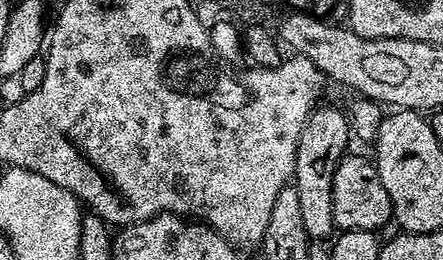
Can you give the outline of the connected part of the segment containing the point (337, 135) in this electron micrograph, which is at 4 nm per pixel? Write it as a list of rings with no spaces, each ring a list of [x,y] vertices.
[[[317,107],[313,112],[296,147],[294,187],[298,194],[298,207],[302,209],[302,226],[306,226],[306,234],[312,242],[327,241],[337,231],[334,222],[334,174],[346,155],[344,147],[350,141],[347,115],[336,108],[324,107]]]

